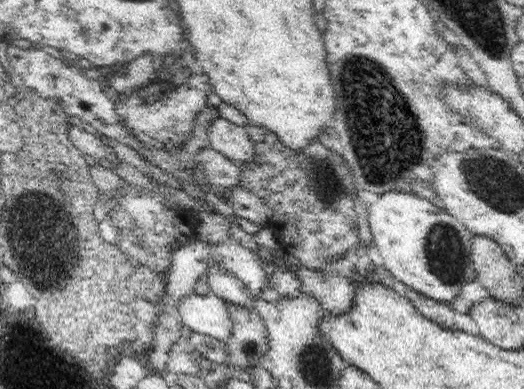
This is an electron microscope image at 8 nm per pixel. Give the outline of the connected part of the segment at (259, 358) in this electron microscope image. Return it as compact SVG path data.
M228 303L231 314L232 331L229 338L225 339L227 351L227 362L225 363L229 370L239 370L239 372L251 372L257 366L264 366L265 358L269 352L269 341L267 333L263 327L263 320L255 309L243 309Z

